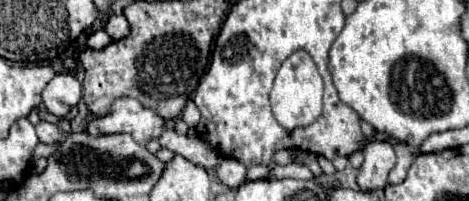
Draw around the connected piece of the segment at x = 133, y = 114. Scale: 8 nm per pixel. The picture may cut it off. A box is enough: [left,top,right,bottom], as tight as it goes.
[87,97,165,145]

